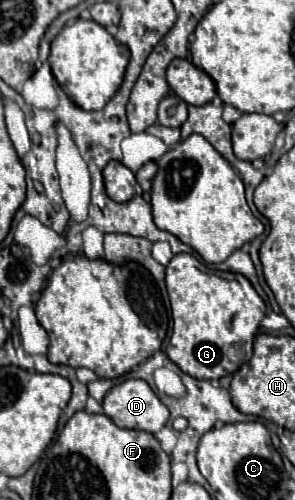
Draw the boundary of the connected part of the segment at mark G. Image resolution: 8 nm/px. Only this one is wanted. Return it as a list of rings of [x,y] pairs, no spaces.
[[[189,253],[175,255],[167,265],[167,293],[173,315],[173,335],[167,345],[167,357],[195,379],[217,381],[235,373],[241,363],[229,359],[229,347],[241,343],[245,361],[251,357],[253,341],[265,315],[265,303],[247,277],[231,271],[209,269]]]

